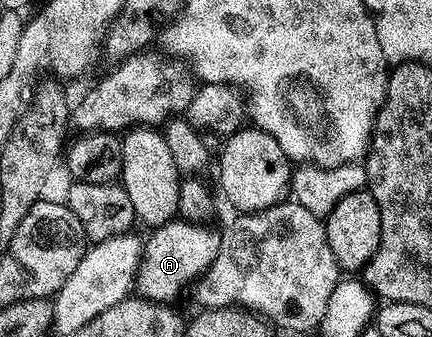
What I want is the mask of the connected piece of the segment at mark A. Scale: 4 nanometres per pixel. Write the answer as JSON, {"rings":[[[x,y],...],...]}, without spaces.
{"rings":[[[174,218],[160,224],[159,227],[152,229],[144,241],[141,250],[141,260],[137,267],[137,276],[135,279],[135,292],[138,297],[151,300],[155,304],[168,305],[175,299],[185,287],[192,285],[200,276],[215,262],[215,254],[219,254],[219,242],[221,241],[221,232],[204,224],[192,224],[180,218]]]}

